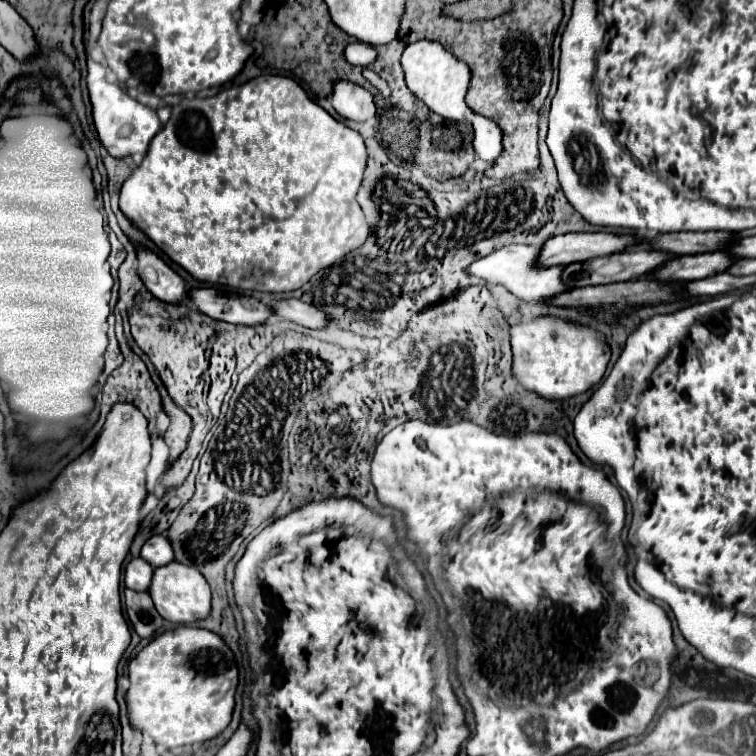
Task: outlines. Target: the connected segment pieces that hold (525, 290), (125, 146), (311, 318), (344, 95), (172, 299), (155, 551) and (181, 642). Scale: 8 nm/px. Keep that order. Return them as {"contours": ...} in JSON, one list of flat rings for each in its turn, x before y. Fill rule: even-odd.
{"contours":[[[511,244,511,246,503,246,495,252,491,252,489,256,475,260,469,266,469,274,475,274,487,282,493,284,501,284,505,286,511,294,515,294,517,298,525,300,525,302,541,302,541,300,549,300,555,298,561,292,567,292,569,286,563,284,563,270,565,266,553,266,553,268,541,268,537,266,537,258,539,258,541,248,533,248,533,246,521,246,521,244]],[[89,60,89,76,87,76,89,96,93,104,93,120,95,128,99,132,99,140,107,148,107,152,113,158,125,158,133,154,145,154,149,148,149,142,153,136,161,130,161,122,157,118,157,112,149,106,143,106,141,102,133,100,125,90,121,90,117,84,107,82,105,78,105,66]],[[295,298,281,300,281,302,273,304,273,310,277,316,283,316,291,322,297,322,305,328,325,328,331,322,331,316,323,308,319,308,315,304,305,304,305,302,295,300]],[[349,80,333,82,329,98,337,114,349,120,367,120,373,118,377,112,373,104,373,94]],[[137,250,137,272,147,286,147,290,167,304,185,304,189,300,189,292,179,274,175,274,163,260,159,260,151,250]],[[155,534,151,536,145,546,141,548,141,558,147,560,149,564,153,564,153,568,165,566,173,560,173,548,171,542,165,534]],[[181,626,151,640,129,662,129,720,165,748,205,742,221,734,233,716,239,668,221,636]]]}

